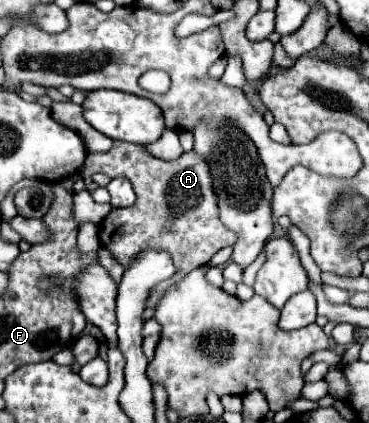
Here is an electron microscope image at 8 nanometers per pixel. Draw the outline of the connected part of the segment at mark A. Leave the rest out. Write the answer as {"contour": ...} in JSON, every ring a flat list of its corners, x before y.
{"contour":[[116,142,110,152,90,152,84,162,84,176,104,174,108,178,126,176,136,192,136,202,128,208,112,208,100,224,100,242,110,248,114,258,126,268,130,260,144,248,166,250,176,266,176,274,158,284,150,293,148,306,154,308,164,292,194,268,206,266,210,258,224,246,234,246,234,232,218,220,218,198,214,196,212,176,206,160,194,150,168,162,146,152,142,144]]}

